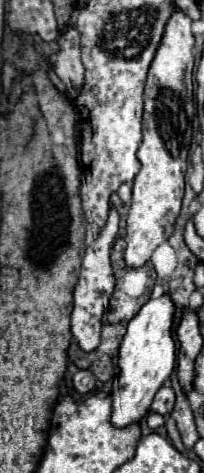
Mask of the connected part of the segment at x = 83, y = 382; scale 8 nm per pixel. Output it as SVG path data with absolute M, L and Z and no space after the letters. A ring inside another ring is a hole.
M81 369L73 375L73 387L79 391L79 393L89 393L93 391L97 385L97 379L95 375L89 371L89 369Z

